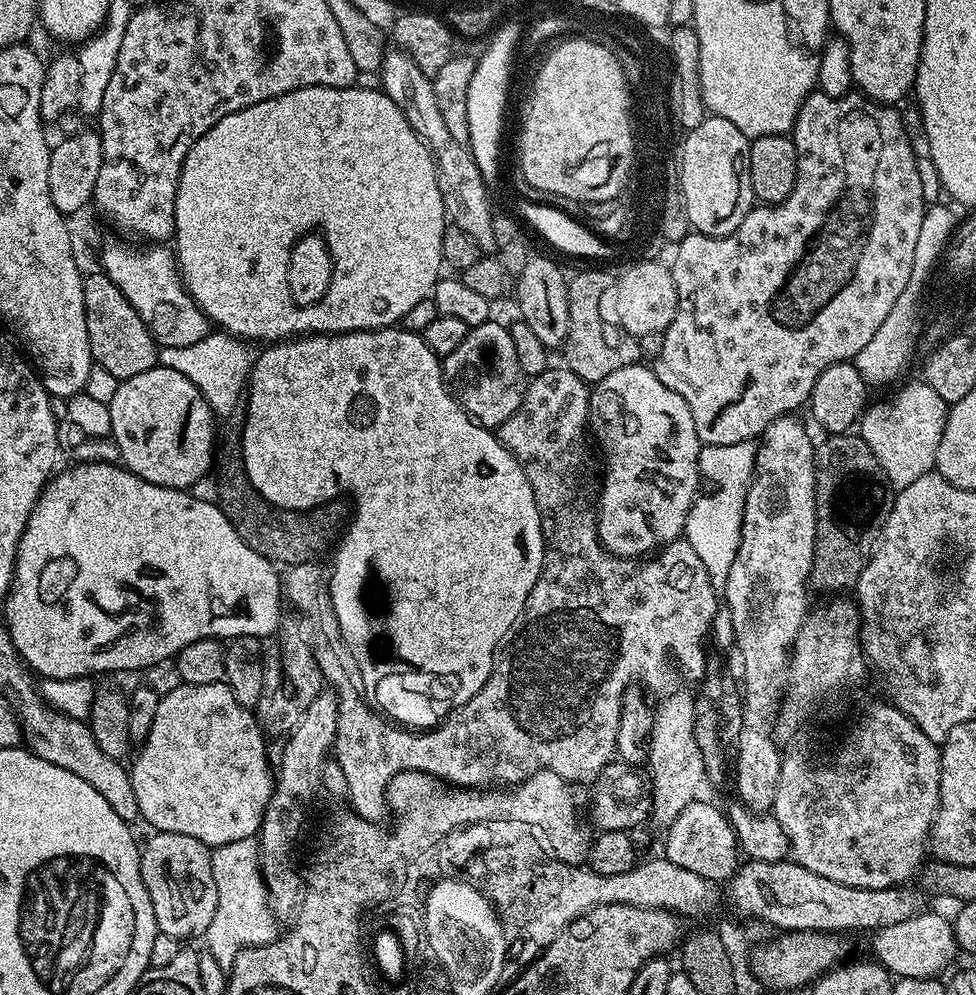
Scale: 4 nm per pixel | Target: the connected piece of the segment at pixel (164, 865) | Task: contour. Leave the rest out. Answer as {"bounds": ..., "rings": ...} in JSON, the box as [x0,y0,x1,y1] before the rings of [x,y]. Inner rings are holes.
{"bounds":[140,831,218,942],"rings":[[[153,831],[151,835],[142,844],[140,869],[154,906],[157,929],[181,942],[187,941],[187,936],[203,937],[218,906],[218,893],[211,874],[212,853],[208,845],[186,834]]]}

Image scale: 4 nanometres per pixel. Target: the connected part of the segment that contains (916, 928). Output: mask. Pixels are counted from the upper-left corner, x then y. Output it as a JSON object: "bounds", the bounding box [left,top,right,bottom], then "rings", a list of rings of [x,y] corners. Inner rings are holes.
{"bounds":[871,910,958,978],"rings":[[[925,910],[914,918],[906,918],[906,922],[894,922],[894,926],[882,926],[871,933],[871,954],[878,963],[896,978],[939,977],[958,956],[956,946],[956,930],[951,919],[948,920],[940,912]]]}

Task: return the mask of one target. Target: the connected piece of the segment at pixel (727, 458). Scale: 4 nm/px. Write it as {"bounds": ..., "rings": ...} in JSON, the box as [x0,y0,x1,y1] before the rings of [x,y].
{"bounds":[684,440,757,590],"rings":[[[751,440],[734,442],[732,446],[705,444],[700,449],[700,475],[716,489],[709,496],[701,495],[693,503],[684,523],[684,536],[690,546],[694,546],[698,558],[702,558],[702,566],[706,566],[710,582],[718,590],[723,589],[730,574],[730,566],[734,566],[734,558],[738,554],[744,503],[756,471],[757,449]]]}

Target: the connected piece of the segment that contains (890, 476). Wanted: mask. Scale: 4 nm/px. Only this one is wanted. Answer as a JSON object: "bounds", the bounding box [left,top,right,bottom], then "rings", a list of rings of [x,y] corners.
{"bounds":[858,378,950,490],"rings":[[[916,378],[913,384],[904,384],[889,400],[869,403],[858,421],[858,435],[870,446],[888,483],[899,490],[936,467],[938,446],[944,443],[944,429],[949,427],[950,406],[936,391]]]}

